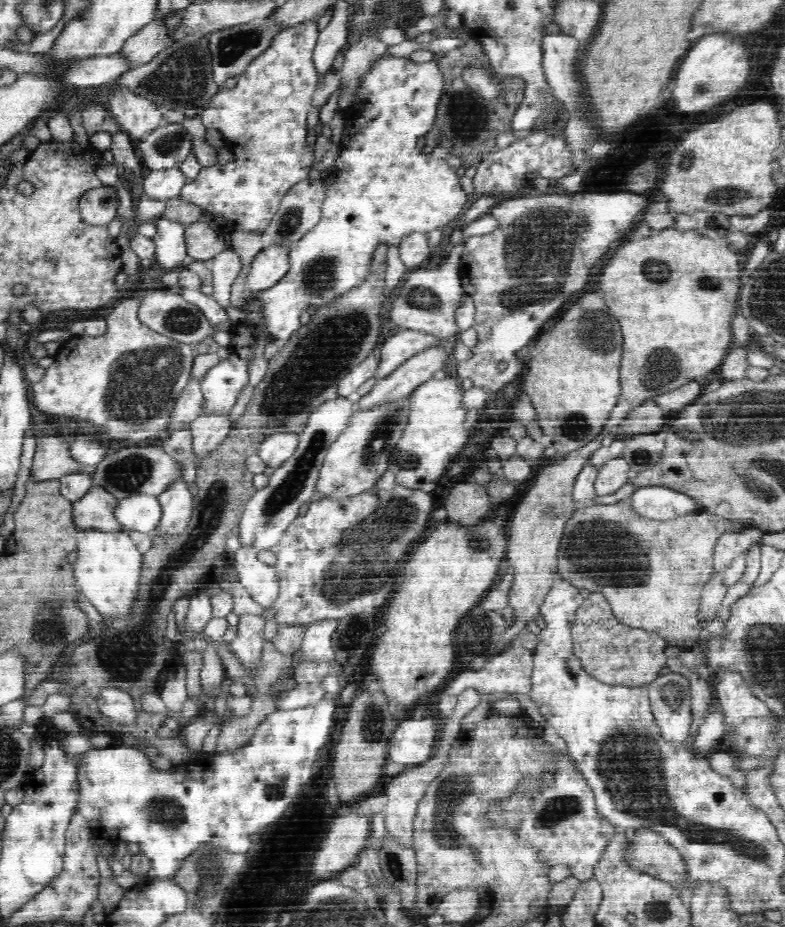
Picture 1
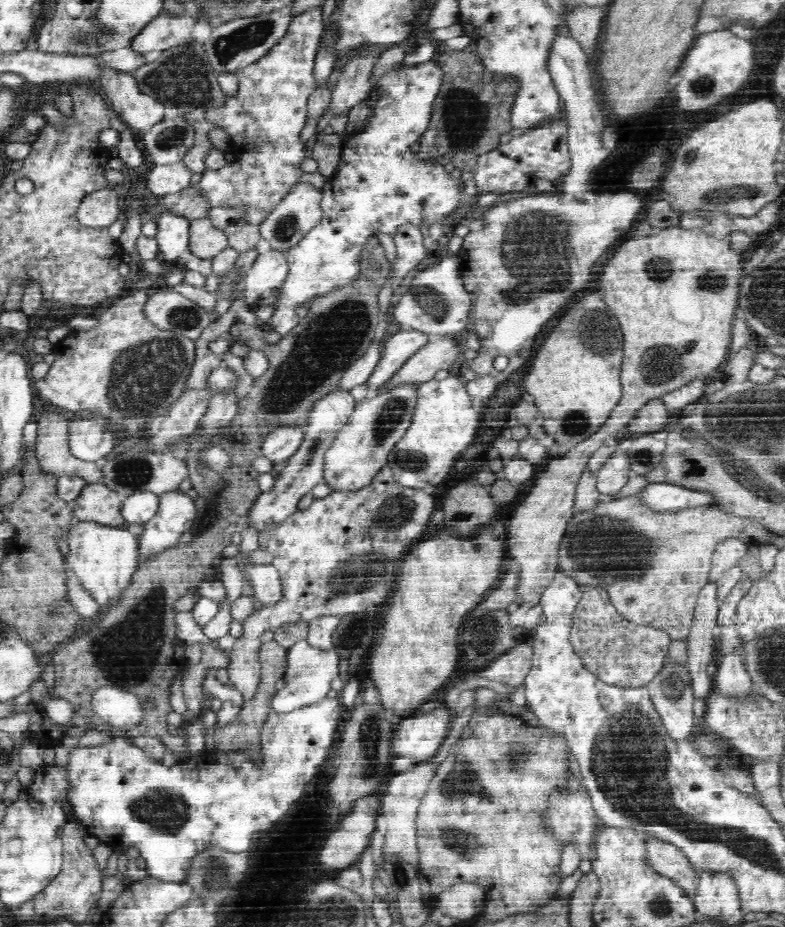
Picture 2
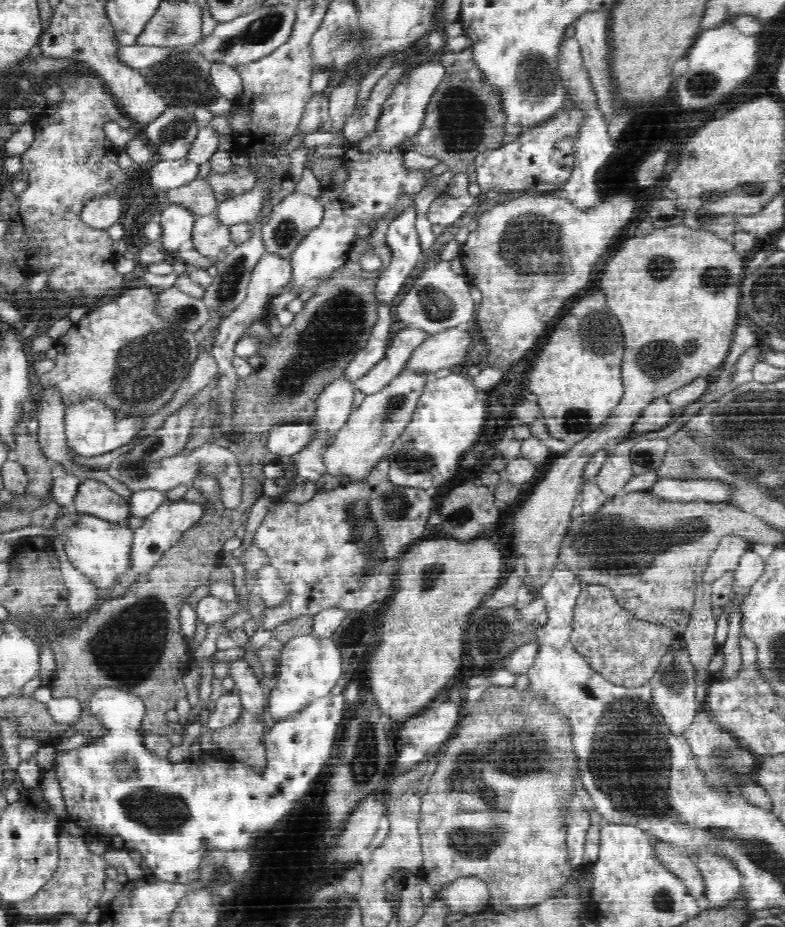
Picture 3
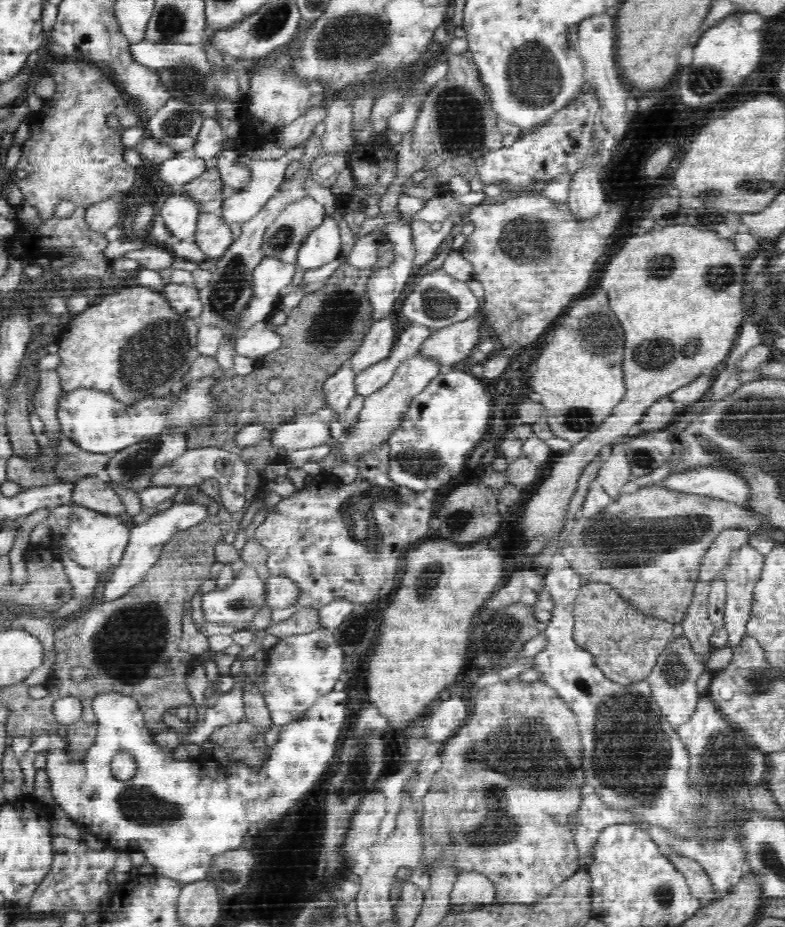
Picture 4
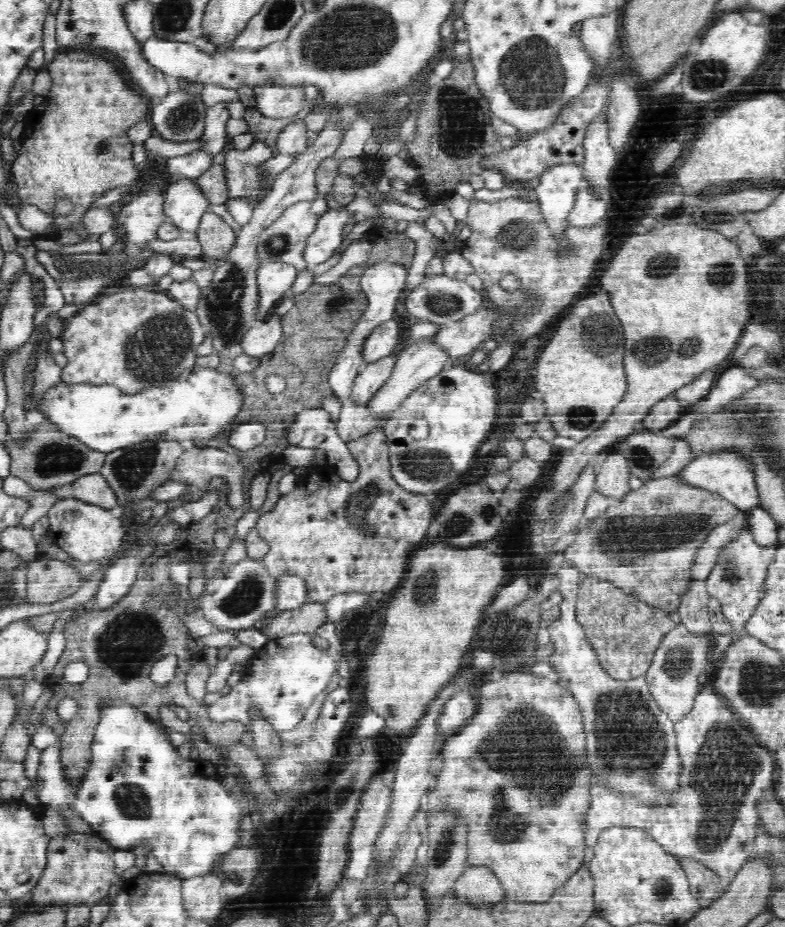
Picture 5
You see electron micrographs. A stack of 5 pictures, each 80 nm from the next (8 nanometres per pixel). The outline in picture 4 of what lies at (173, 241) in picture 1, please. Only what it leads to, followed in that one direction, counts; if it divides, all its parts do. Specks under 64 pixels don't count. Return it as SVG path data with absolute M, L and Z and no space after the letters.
M181 190L174 191L163 204L161 217L168 227L169 238L184 240L188 236L195 236L197 220L201 215L199 202Z

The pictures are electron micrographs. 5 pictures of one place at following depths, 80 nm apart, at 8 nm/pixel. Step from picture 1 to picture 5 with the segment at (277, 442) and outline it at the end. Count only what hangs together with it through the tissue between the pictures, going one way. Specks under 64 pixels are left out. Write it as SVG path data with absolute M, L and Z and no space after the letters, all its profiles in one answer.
M306 408L296 415L296 420L292 426L286 430L287 443L302 448L324 449L327 461L338 471L340 477L346 480L353 480L357 477L358 466L356 459L348 450L347 442L340 438L337 426L332 422L330 414L320 408Z

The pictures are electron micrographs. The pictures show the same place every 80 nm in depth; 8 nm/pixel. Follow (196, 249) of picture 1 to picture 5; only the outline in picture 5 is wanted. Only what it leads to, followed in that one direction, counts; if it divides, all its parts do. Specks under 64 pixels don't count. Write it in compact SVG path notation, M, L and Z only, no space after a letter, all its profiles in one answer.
M211 210L203 214L196 231L197 239L203 248L203 258L210 261L223 260L232 250L237 237L222 217Z

